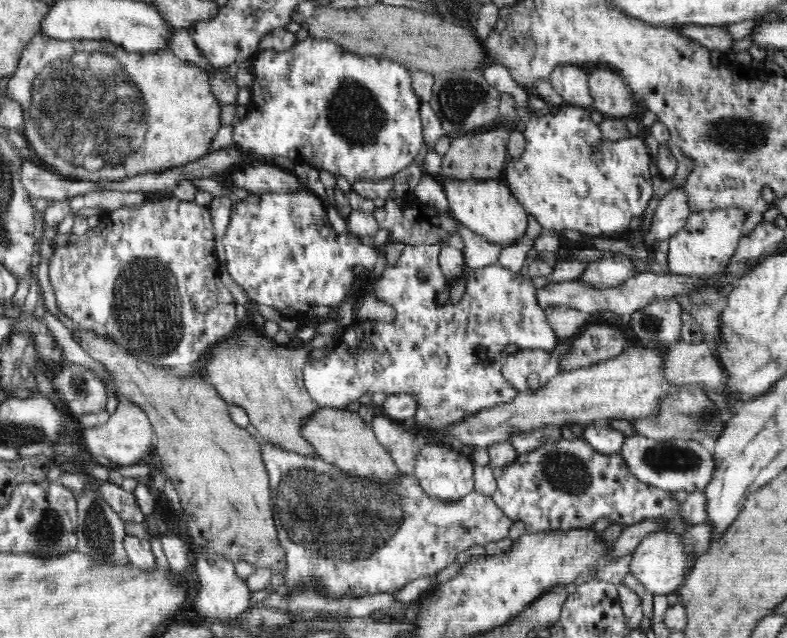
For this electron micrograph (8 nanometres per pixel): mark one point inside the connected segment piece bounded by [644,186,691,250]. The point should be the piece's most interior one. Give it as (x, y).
(670, 216)

